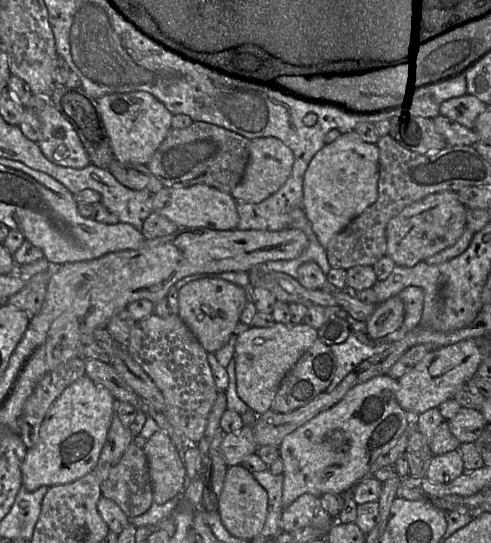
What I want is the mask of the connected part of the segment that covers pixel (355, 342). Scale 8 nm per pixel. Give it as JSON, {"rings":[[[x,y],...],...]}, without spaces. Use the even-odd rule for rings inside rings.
{"rings":[[[352,332],[345,342],[331,345],[331,351],[336,359],[336,372],[325,393],[332,392],[362,361],[383,352],[387,347],[388,344],[366,345]]]}

